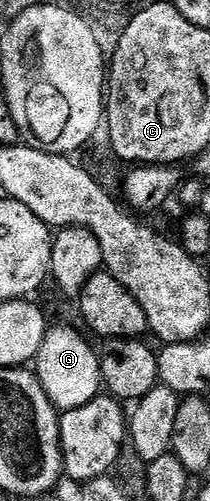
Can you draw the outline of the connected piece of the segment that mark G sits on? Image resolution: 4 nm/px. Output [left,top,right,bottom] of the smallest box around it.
[35,324,102,412]

